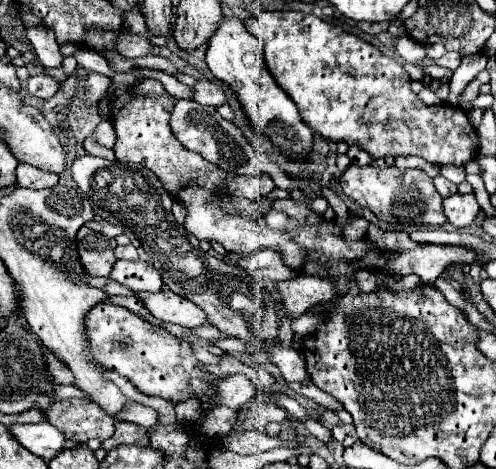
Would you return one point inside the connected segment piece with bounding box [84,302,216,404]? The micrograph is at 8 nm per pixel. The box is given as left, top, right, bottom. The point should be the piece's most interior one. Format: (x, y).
(159, 364)

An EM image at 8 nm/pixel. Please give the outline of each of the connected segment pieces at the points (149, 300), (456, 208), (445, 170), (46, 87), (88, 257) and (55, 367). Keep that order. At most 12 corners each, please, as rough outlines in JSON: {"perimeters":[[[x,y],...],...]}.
{"perimeters":[[[168,288],[138,298],[162,322],[196,328],[200,306]],[[474,194],[444,200],[444,214],[456,228],[472,224],[480,206]],[[442,166],[440,174],[446,180],[460,184],[466,180],[463,166]],[[34,74],[28,92],[38,98],[52,98],[62,84],[56,78]],[[82,226],[76,248],[90,276],[108,276],[116,240]],[[46,352],[48,372],[56,384],[74,384],[70,368]]]}

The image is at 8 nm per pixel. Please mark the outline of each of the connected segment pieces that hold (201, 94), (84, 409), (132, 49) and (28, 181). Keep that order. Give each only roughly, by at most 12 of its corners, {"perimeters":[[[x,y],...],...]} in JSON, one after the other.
{"perimeters":[[[198,80],[194,100],[206,106],[226,104],[222,88]],[[88,398],[56,400],[44,414],[76,444],[106,440],[116,420]],[[124,34],[118,50],[124,58],[146,56],[150,42],[140,36]],[[18,164],[16,184],[44,190],[56,186],[58,176],[28,164]]]}

